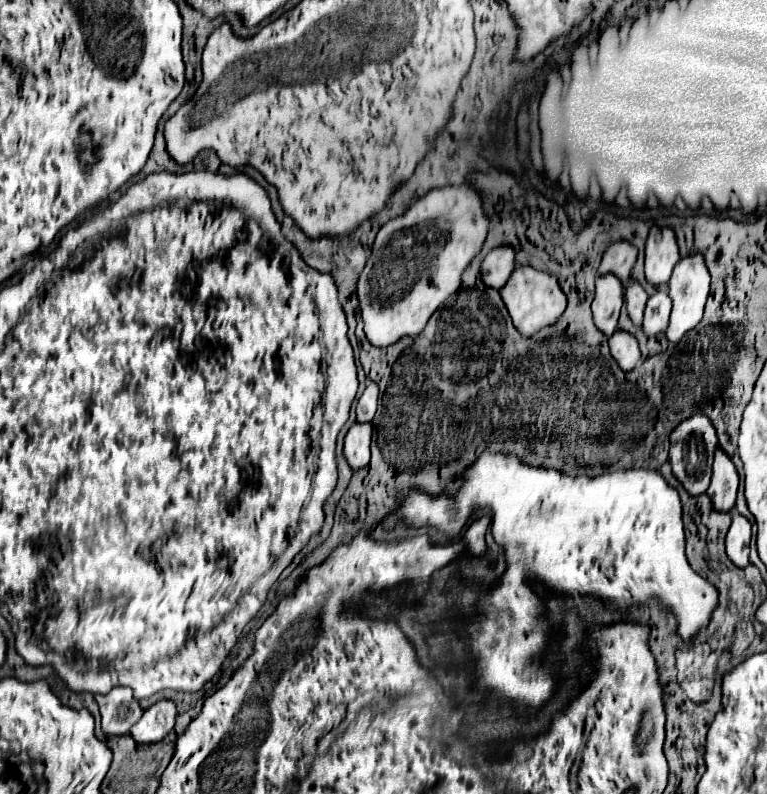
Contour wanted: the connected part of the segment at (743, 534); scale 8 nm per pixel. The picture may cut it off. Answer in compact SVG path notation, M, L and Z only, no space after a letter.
M737 511L731 513L733 523L727 533L727 555L737 567L749 565L749 543L751 543L751 523L739 515Z

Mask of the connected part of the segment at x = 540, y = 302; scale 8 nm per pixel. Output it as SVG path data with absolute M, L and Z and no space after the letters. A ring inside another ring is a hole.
M517 267L511 273L511 277L505 283L505 287L499 289L499 293L501 293L501 299L503 299L507 311L509 311L511 319L513 319L515 329L523 337L531 337L539 329L553 325L563 315L565 305L567 305L565 293L561 291L557 279L547 275L547 273L543 273L543 271L537 271L533 267Z

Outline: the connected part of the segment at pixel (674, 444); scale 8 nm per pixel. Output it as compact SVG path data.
M683 421L679 427L671 433L671 451L669 461L673 467L673 475L679 479L679 483L685 487L685 491L691 497L699 497L707 491L711 481L711 463L713 453L717 449L717 435L715 427L709 421Z

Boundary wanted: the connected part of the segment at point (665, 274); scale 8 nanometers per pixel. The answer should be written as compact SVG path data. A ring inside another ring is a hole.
M653 227L645 247L645 281L653 287L665 287L677 261L679 249L673 231Z

